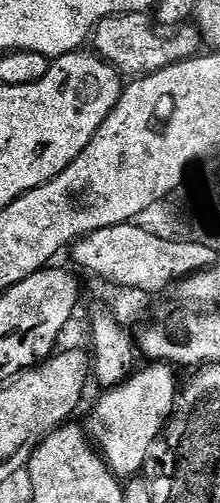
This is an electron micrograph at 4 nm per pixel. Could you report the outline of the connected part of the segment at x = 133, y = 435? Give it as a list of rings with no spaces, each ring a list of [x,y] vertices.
[[[150,362],[145,365],[147,368],[139,367],[132,375],[116,387],[103,391],[102,397],[94,404],[90,417],[84,423],[85,431],[89,439],[96,445],[106,465],[111,472],[119,478],[137,476],[143,471],[142,463],[150,452],[150,447],[155,447],[156,441],[163,433],[165,424],[174,408],[176,399],[176,384],[174,388],[175,369],[171,365],[161,362]]]

